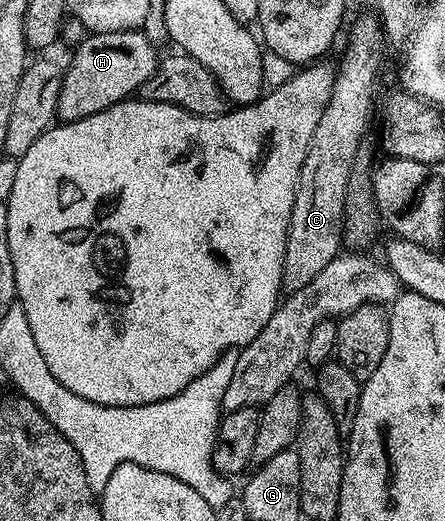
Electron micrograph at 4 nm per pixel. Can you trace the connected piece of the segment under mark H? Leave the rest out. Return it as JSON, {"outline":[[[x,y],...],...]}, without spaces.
{"outline":[[[143,30],[97,31],[84,38],[88,39],[81,41],[68,67],[66,63],[62,71],[64,80],[56,110],[56,118],[62,123],[73,123],[82,117],[102,113],[102,109],[110,109],[115,103],[133,98],[156,71],[158,47],[144,35]]]}

